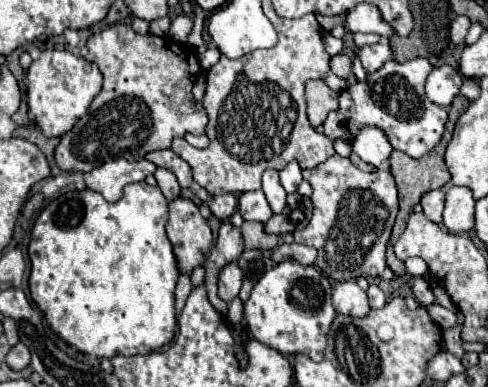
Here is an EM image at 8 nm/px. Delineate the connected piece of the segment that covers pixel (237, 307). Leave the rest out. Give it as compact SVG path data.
M239 297L229 303L227 320L230 323L241 323L243 321L243 303Z

